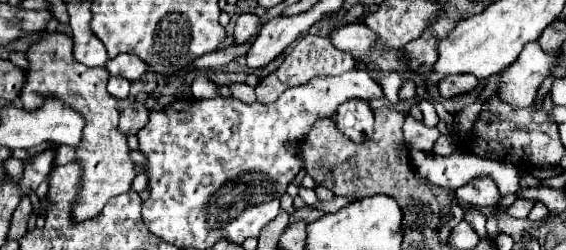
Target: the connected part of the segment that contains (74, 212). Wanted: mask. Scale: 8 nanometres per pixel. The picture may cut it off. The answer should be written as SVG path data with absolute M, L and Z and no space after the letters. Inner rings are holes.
M39 33L41 41L33 45L27 53L31 69L25 77L25 87L21 91L23 107L37 111L43 99L57 97L67 107L75 107L77 113L85 119L85 131L81 135L81 143L75 147L75 161L81 165L81 191L71 207L71 219L75 223L93 219L101 213L105 203L121 193L131 189L131 181L135 179L133 161L129 157L127 135L117 129L119 111L117 99L107 93L109 73L103 67L83 67L83 63L73 57L73 41L61 33Z

